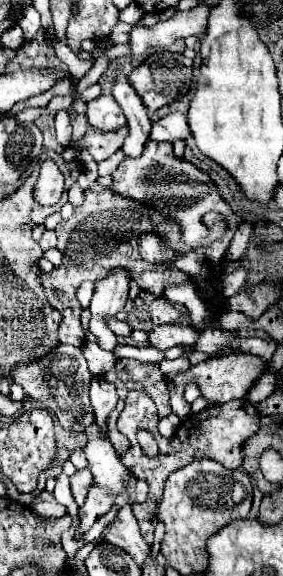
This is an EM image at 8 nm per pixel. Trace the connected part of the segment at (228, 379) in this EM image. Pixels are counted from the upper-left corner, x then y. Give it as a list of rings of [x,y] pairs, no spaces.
[[[239,352],[239,354],[223,354],[223,356],[217,356],[217,358],[209,358],[209,360],[201,362],[201,364],[195,364],[187,372],[177,374],[175,380],[167,382],[171,398],[175,402],[175,414],[179,414],[181,418],[189,416],[189,404],[183,400],[183,390],[185,390],[187,384],[195,382],[199,386],[201,396],[209,404],[223,404],[223,402],[229,402],[233,398],[243,398],[249,392],[249,388],[253,386],[253,382],[261,376],[263,370],[265,370],[265,362],[259,356],[243,354],[243,352]]]

